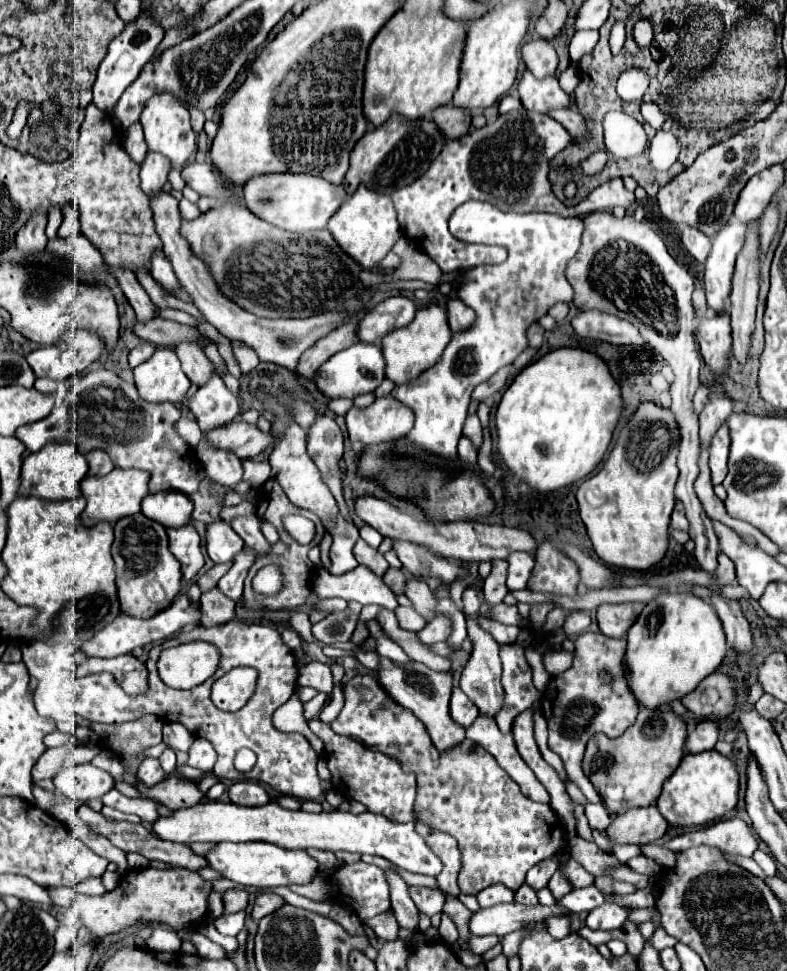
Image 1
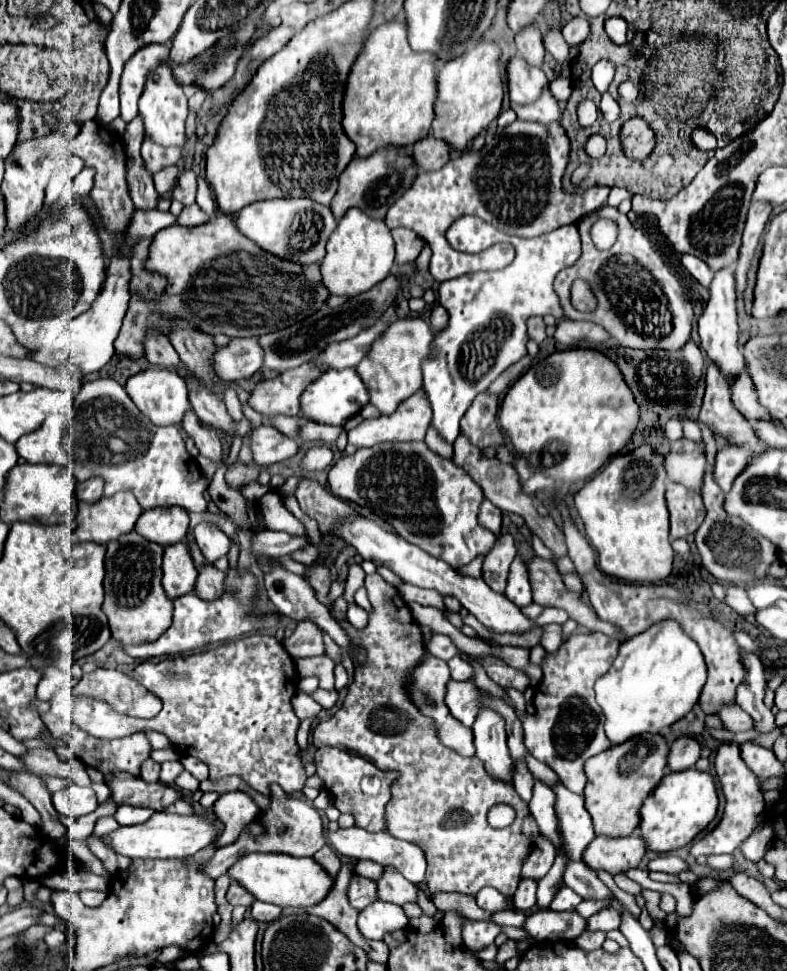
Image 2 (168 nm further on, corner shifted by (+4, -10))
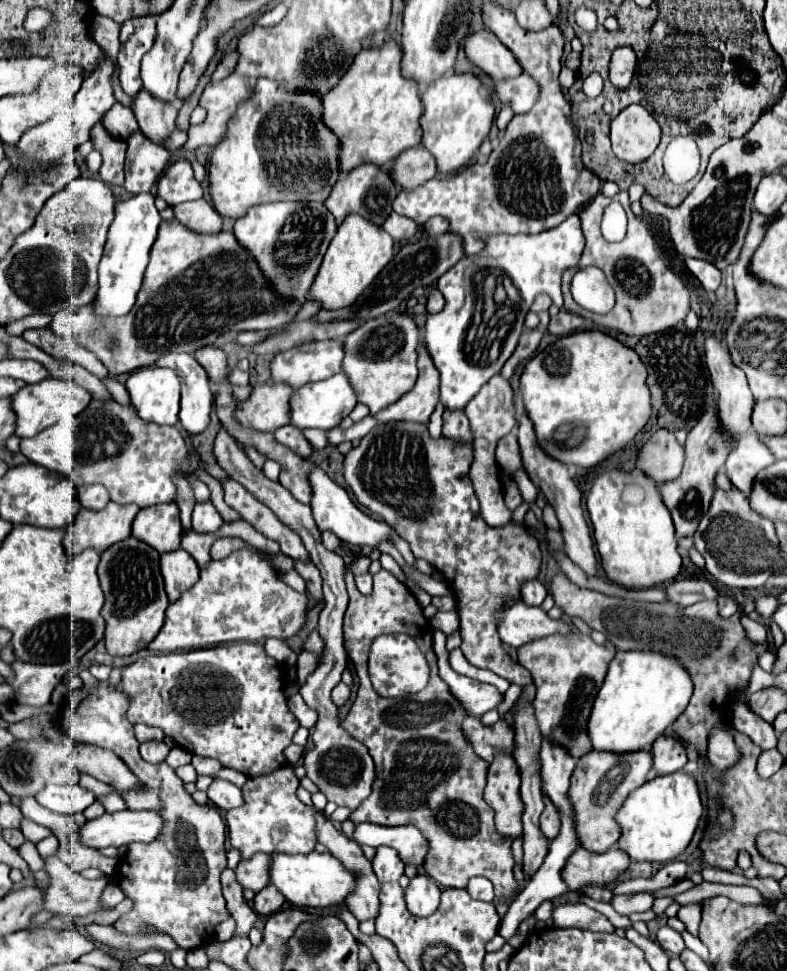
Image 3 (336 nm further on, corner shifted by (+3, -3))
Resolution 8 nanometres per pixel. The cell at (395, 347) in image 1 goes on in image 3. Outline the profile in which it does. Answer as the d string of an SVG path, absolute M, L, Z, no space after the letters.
M408 315L378 317L362 323L356 331L346 335L342 341L344 347L344 373L356 393L358 403L364 403L370 409L370 415L376 415L390 403L398 401L408 393L418 377L416 369L416 345L420 341L420 331Z

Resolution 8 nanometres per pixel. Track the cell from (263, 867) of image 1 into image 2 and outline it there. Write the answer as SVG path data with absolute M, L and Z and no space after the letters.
M251 852L239 858L229 870L229 878L243 886L255 900L269 902L281 908L305 908L313 902L321 902L329 892L333 880L313 858L297 858L277 852Z

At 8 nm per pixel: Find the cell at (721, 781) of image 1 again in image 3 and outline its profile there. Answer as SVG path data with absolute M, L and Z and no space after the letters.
M676 771L656 777L638 787L638 791L632 791L622 809L616 813L616 823L620 825L618 847L620 851L628 853L632 861L666 863L676 859L692 841L702 813L704 807L700 803L698 785L690 775Z

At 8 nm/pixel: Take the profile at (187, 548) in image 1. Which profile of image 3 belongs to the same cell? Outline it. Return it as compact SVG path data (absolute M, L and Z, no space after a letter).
M184 549L164 553L160 557L160 569L170 603L174 603L184 591L188 591L198 581L200 573L196 561Z

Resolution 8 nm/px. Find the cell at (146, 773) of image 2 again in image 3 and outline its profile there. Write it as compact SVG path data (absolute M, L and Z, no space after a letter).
M150 739L150 741L140 743L140 755L148 763L162 763L166 759L168 751L170 751L170 745L166 745L164 741Z

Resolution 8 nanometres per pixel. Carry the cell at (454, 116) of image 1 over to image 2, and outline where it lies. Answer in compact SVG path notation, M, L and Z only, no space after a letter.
M433 134L421 138L419 142L413 144L413 158L417 158L417 166L421 170L437 170L445 162L449 162L451 148L445 140L435 138Z

